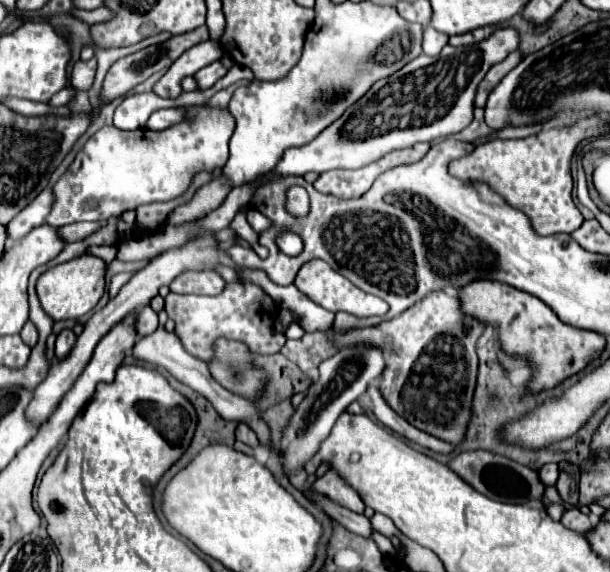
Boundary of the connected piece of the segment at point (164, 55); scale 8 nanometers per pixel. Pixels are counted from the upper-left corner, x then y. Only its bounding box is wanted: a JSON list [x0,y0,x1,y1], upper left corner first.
[102,27,208,101]

